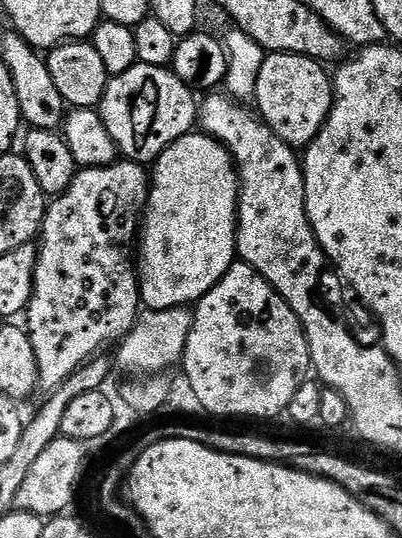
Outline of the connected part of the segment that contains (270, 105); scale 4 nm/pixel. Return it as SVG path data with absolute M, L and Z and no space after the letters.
M286 51L266 54L253 90L256 114L264 119L281 140L291 148L304 149L323 129L333 108L333 80L316 59L289 55Z

